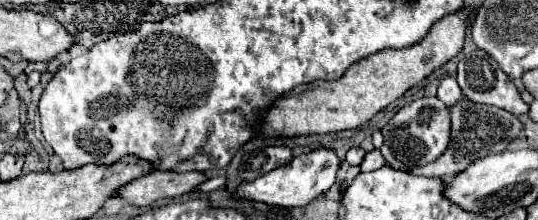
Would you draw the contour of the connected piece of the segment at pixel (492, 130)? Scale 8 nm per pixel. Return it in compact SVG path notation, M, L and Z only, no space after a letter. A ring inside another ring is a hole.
M462 99L456 107L450 107L450 113L452 113L452 135L450 135L450 145L448 145L446 153L430 165L412 169L410 171L412 175L432 177L432 179L450 179L452 175L464 171L476 159L482 159L484 155L494 155L494 153L506 151L508 143L514 137L518 137L522 131L522 123L518 121L516 115L512 115L500 107L470 103L470 99Z

